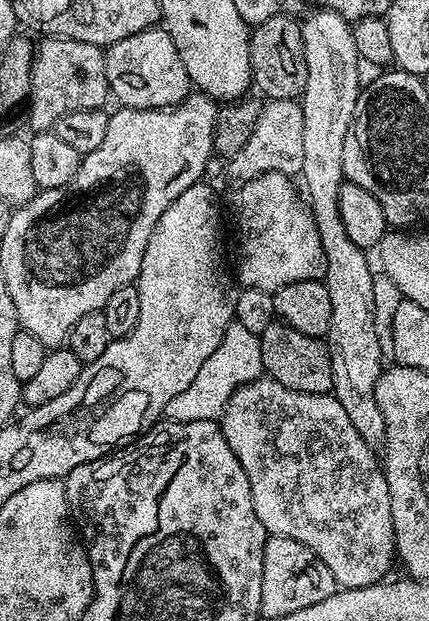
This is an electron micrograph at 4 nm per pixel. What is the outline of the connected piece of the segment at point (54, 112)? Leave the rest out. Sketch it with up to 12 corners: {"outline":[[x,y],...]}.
{"outline":[[43,38],[31,65],[32,131],[109,102],[105,50]]}

